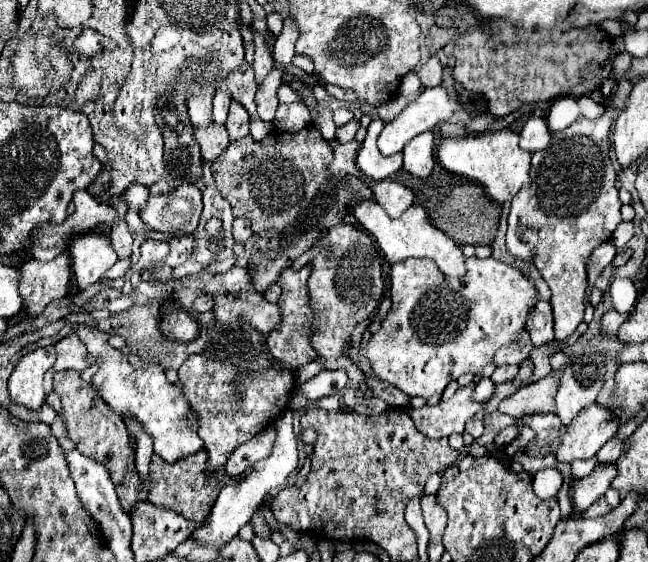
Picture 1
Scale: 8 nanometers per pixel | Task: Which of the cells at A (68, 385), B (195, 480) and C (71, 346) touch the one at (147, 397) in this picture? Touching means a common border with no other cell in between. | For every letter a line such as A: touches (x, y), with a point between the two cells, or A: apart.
A: touches (106, 401)
B: touches (176, 461)
C: touches (85, 346)

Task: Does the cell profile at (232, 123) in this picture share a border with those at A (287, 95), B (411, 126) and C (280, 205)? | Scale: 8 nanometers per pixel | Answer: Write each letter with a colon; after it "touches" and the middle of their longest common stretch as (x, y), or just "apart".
A: apart
B: apart
C: touches (240, 139)

